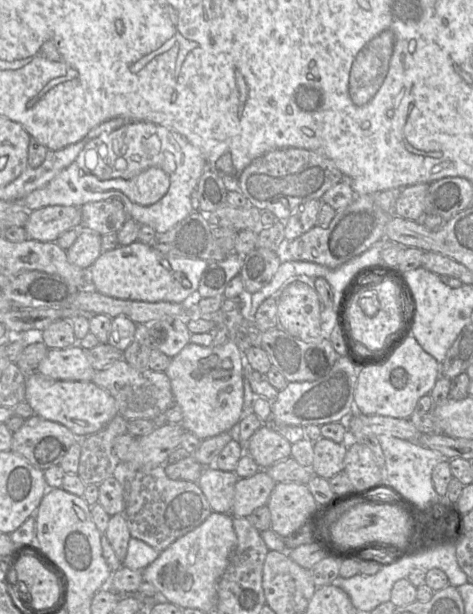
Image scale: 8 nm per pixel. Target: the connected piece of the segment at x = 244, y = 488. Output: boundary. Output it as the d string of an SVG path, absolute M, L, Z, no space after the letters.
M265 469L248 478L239 478L235 485L232 517L248 517L255 509L267 505L276 482Z

